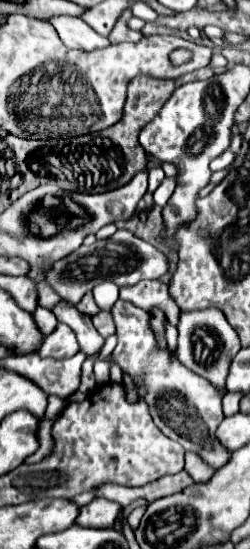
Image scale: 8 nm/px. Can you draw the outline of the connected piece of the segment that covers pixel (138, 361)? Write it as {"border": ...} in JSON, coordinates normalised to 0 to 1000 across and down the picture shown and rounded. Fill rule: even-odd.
{"border":[[[472,546],[448,561],[448,576],[464,587],[472,630],[448,641],[448,659],[464,659],[496,678],[512,678],[552,696],[576,696],[592,718],[584,732],[600,740],[600,754],[616,772],[664,791],[680,801],[720,805],[744,823],[792,827],[832,849],[864,852],[896,849],[920,838],[920,820],[904,820],[872,798],[864,780],[888,769],[888,718],[840,703],[808,685],[768,681],[744,667],[728,667],[680,638],[632,638],[624,616],[600,601],[600,572],[528,550]]]}

